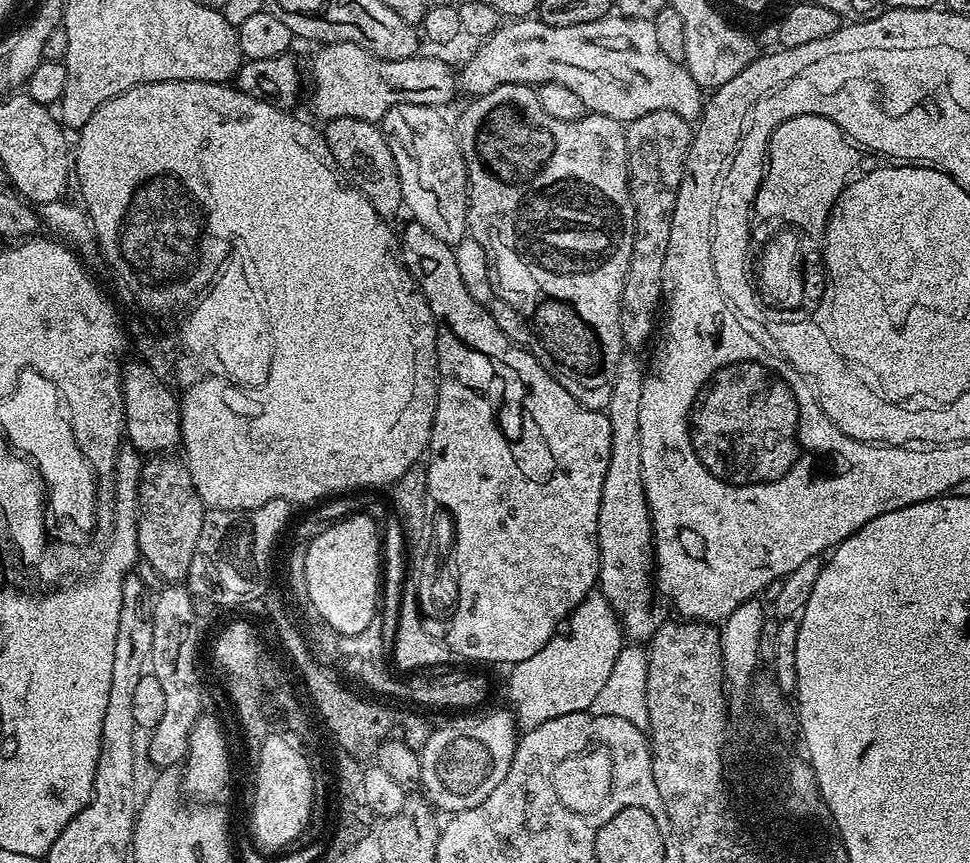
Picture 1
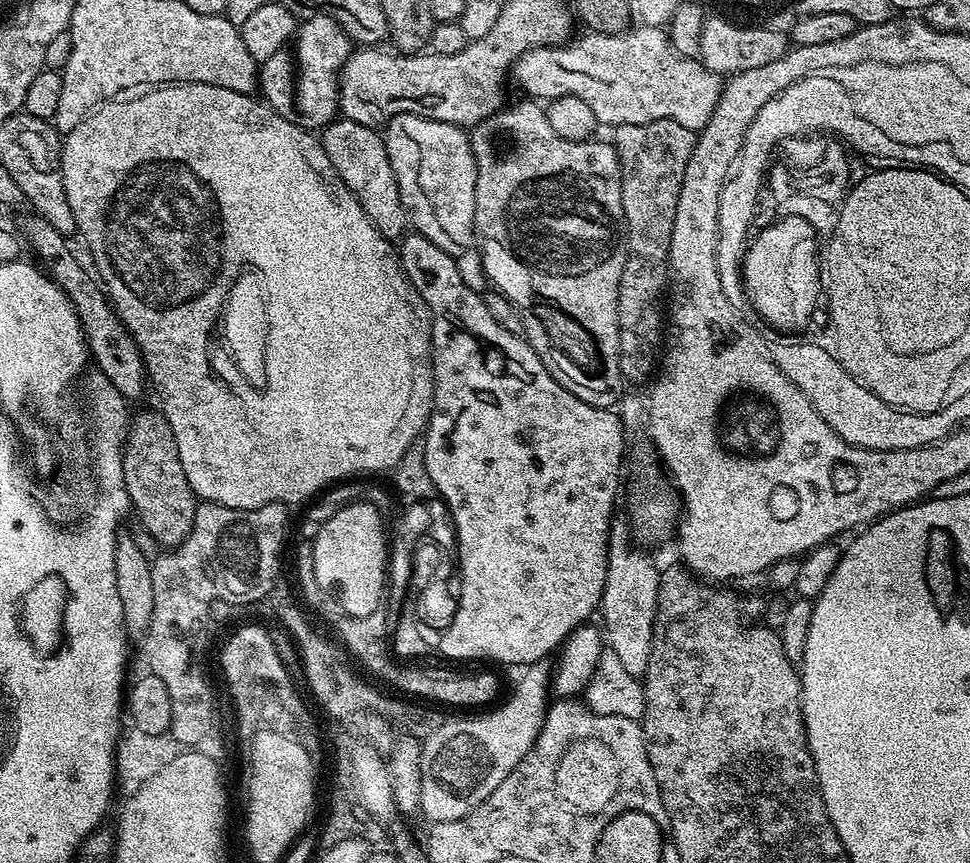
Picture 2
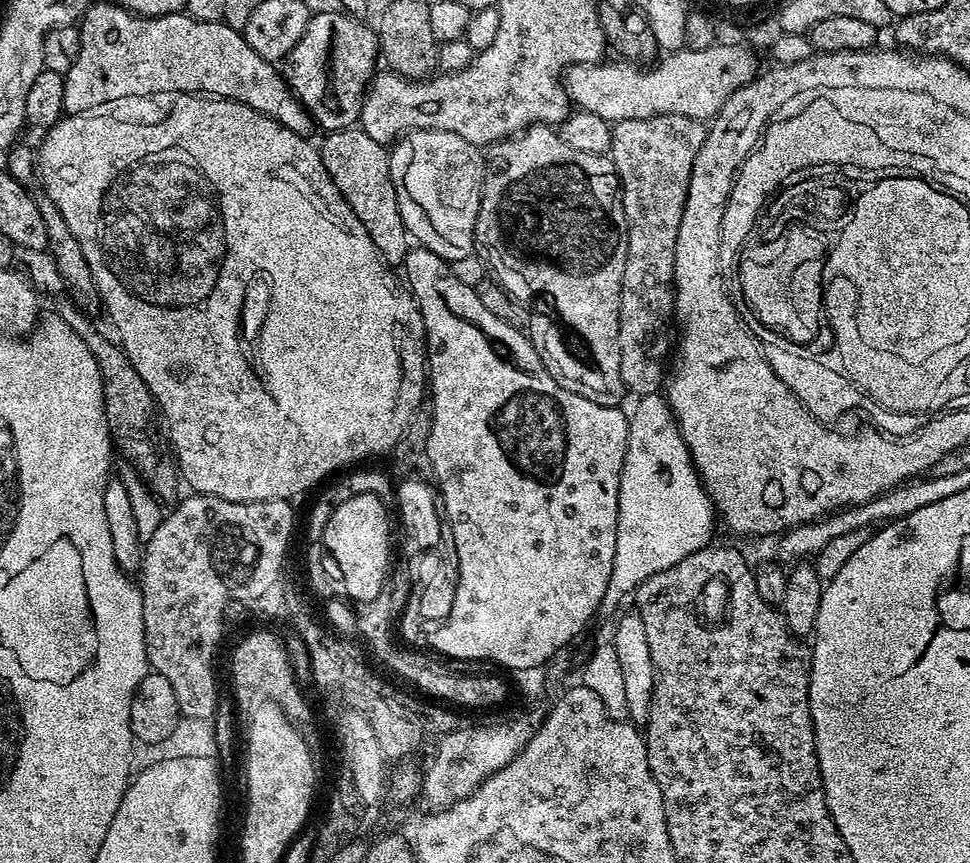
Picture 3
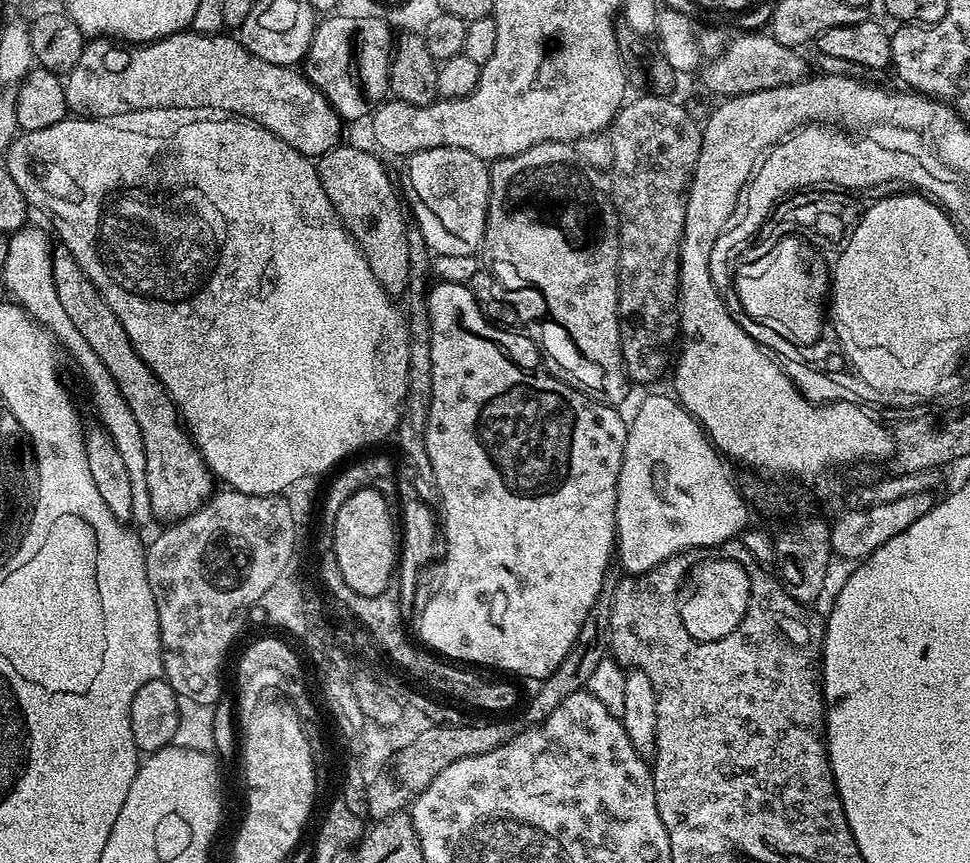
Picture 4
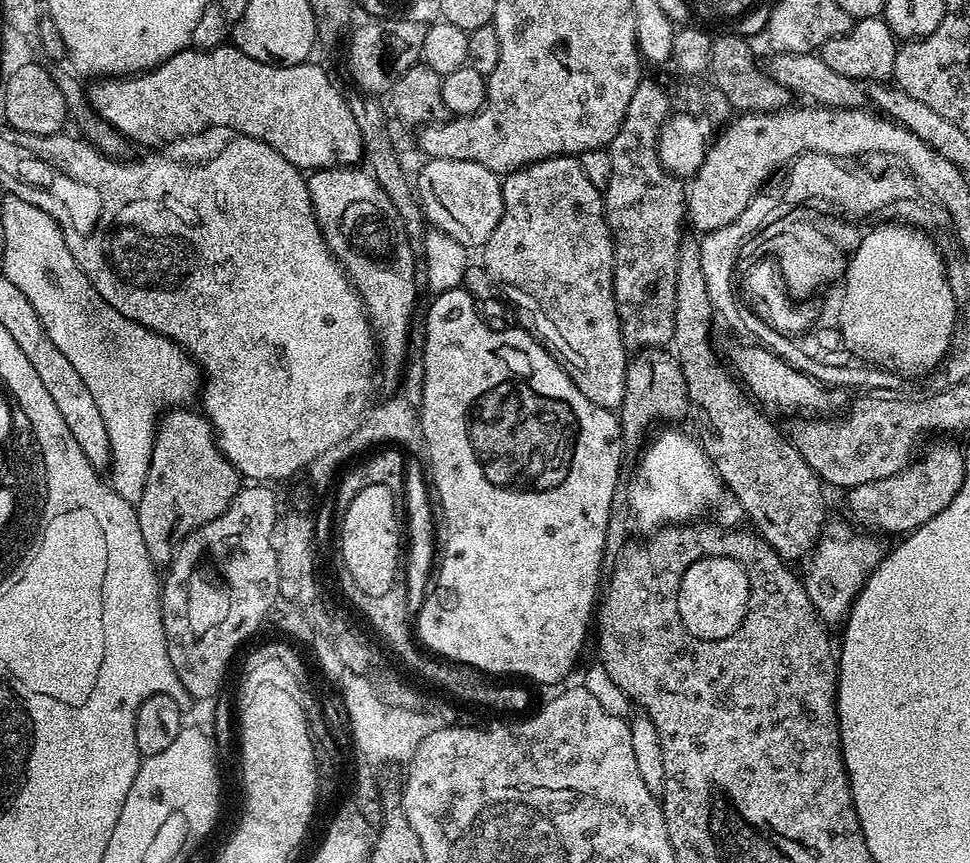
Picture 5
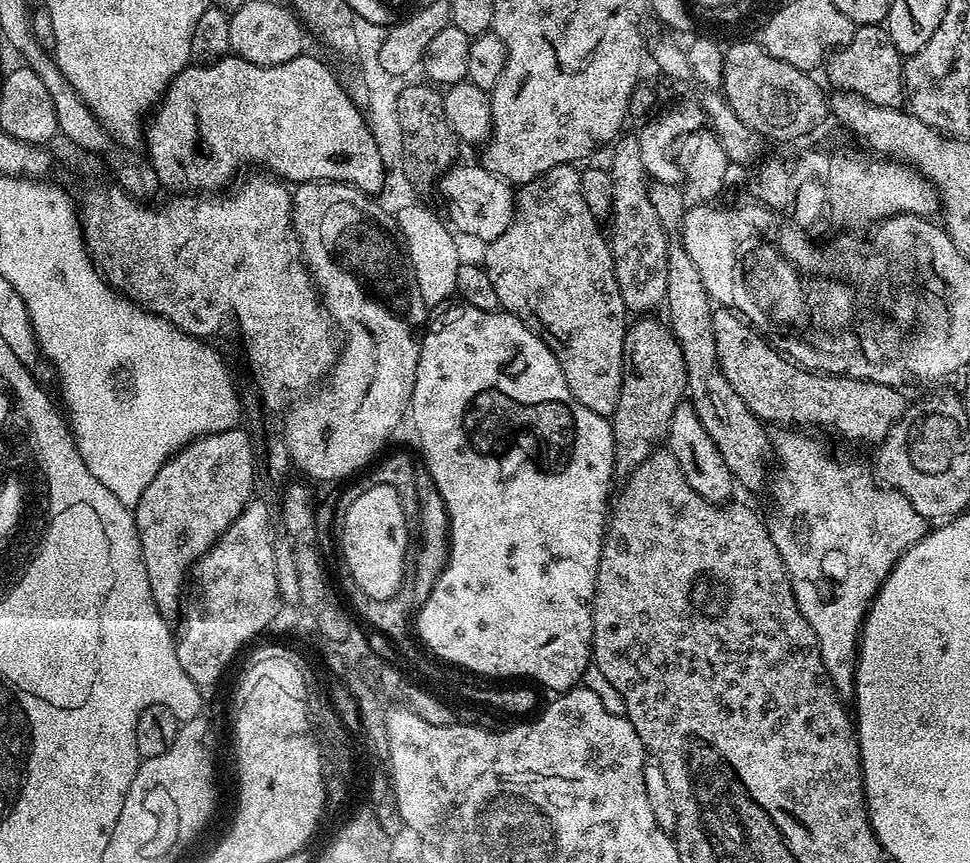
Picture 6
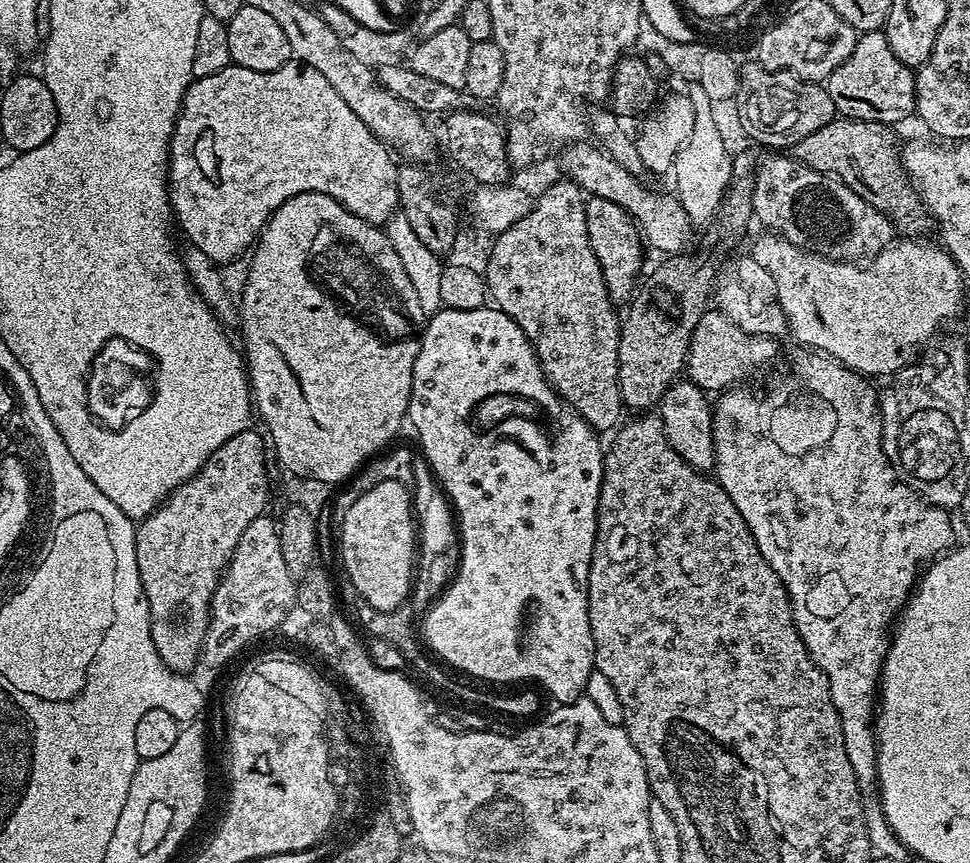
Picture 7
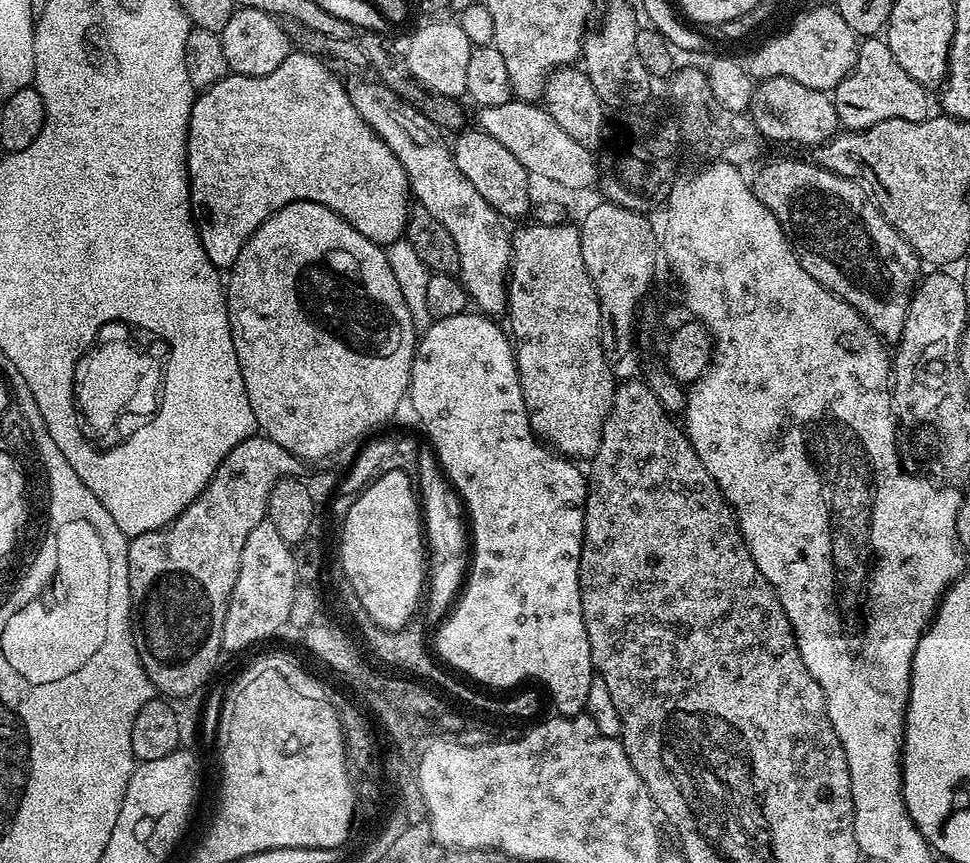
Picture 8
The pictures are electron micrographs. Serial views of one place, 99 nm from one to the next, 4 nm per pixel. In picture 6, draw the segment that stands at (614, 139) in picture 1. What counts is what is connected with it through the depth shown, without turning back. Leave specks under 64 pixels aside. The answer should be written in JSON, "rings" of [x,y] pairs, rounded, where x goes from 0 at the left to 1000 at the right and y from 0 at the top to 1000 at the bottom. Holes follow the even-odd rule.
{"rings":[[[591,191],[571,192],[545,213],[535,214],[530,231],[532,243],[526,262],[500,286],[503,289],[497,300],[497,309],[505,317],[505,327],[509,327],[515,357],[539,371],[561,395],[579,424],[588,457],[604,475],[630,484],[642,445],[642,401],[649,363],[637,336],[628,275],[624,265],[619,265],[616,251],[608,248],[608,239],[600,229],[598,199]]]}

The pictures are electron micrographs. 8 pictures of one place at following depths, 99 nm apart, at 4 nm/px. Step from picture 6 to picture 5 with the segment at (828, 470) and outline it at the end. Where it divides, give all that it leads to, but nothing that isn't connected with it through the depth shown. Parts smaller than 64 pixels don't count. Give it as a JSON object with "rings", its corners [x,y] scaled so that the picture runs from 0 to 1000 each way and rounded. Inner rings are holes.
{"rings":[[[858,605],[849,612],[840,635],[832,645],[833,664],[827,667],[829,683],[835,688],[841,713],[854,725],[865,724],[873,715],[882,691],[895,673],[895,666],[905,657],[913,638],[912,632],[907,632],[902,620],[892,619],[877,606],[874,607]]]}

